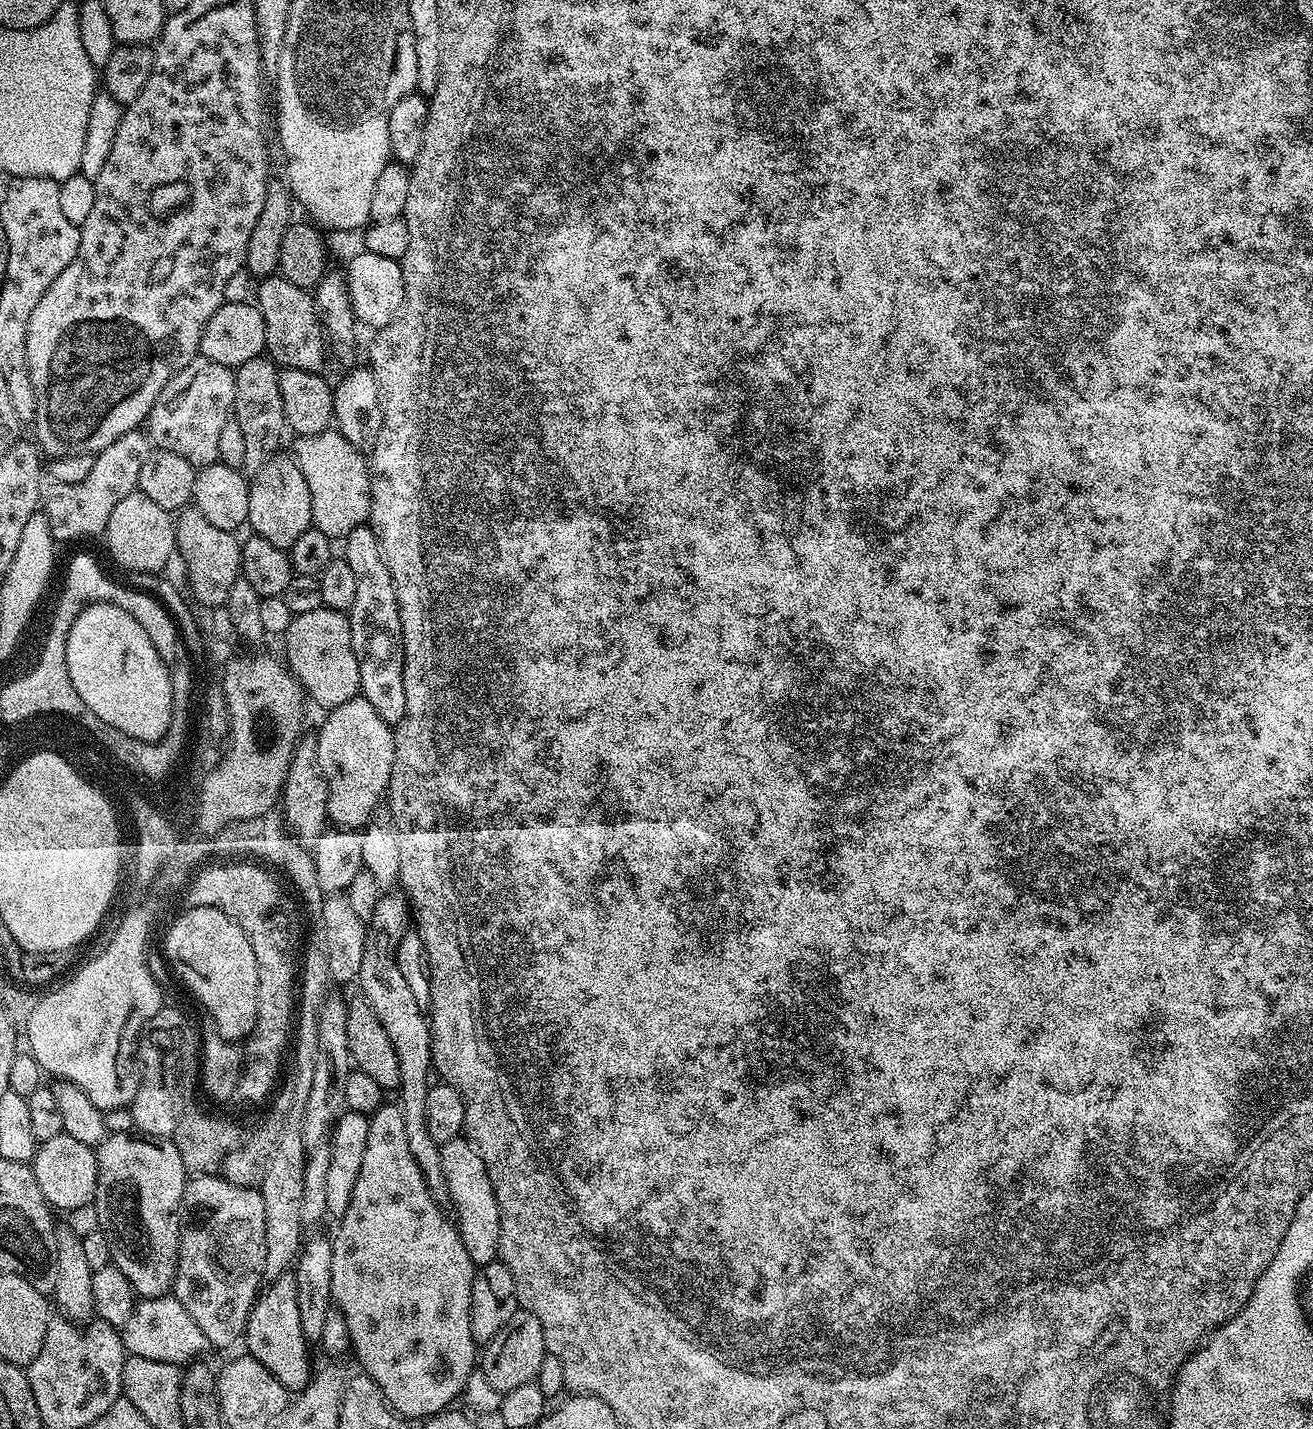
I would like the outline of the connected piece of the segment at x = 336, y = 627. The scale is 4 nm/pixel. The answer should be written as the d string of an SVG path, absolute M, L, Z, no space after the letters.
M322 607L293 616L282 643L283 659L311 703L313 700L323 710L331 710L361 695L358 658L354 654L352 631L345 613Z

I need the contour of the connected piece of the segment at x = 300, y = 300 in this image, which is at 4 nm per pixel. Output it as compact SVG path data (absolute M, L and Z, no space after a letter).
M265 276L255 285L254 303L260 308L265 322L265 348L273 364L281 369L320 372L326 360L326 337L320 314L316 311L313 293L307 288L294 286L284 276Z

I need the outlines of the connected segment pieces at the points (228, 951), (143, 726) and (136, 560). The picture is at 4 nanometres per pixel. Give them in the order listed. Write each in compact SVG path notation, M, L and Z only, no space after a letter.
M188 908L171 923L172 936L166 940L171 971L196 995L204 1012L217 1023L222 1039L247 1041L258 1014L258 966L246 934L232 917L213 908Z
M85 604L70 626L66 646L69 676L76 679L78 692L84 695L84 701L92 704L95 712L100 712L102 719L113 720L115 729L135 740L155 742L167 734L172 721L172 679L168 665L162 662L158 650L154 650L154 642L150 642L146 630L126 610L113 604Z
M134 491L126 494L110 514L102 537L108 543L108 552L116 564L132 572L156 572L167 569L176 552L176 526L173 513L162 510L162 506L150 502L146 494Z

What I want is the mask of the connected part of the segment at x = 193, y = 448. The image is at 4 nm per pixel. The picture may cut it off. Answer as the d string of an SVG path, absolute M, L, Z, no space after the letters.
M207 359L190 361L158 394L146 430L156 448L170 450L181 455L198 470L218 462L218 443L222 427L233 411L235 371L226 365L218 365Z

